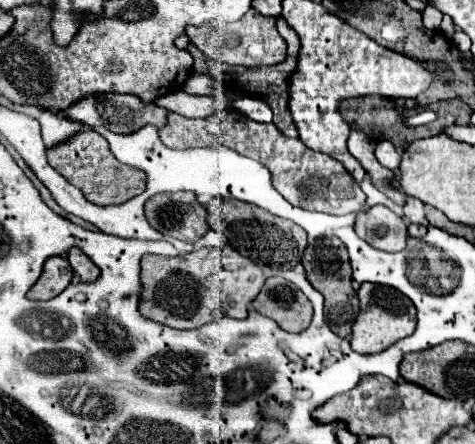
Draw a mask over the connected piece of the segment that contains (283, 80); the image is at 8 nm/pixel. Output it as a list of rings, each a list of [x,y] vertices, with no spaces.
[[[279,16],[277,18],[277,30],[279,34],[285,38],[287,42],[287,58],[281,62],[281,64],[275,64],[275,66],[259,66],[259,68],[243,68],[243,80],[237,80],[237,76],[233,76],[233,82],[237,84],[243,84],[243,90],[249,94],[249,96],[261,96],[273,110],[273,124],[279,128],[279,132],[283,136],[289,136],[289,138],[295,138],[297,136],[297,130],[291,122],[291,116],[289,116],[289,110],[287,110],[287,78],[291,76],[291,70],[295,70],[295,62],[297,62],[297,54],[299,54],[299,38],[295,34],[295,30],[287,28],[287,22],[283,22],[283,18]]]

